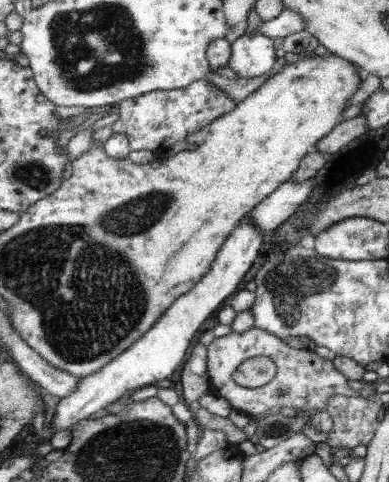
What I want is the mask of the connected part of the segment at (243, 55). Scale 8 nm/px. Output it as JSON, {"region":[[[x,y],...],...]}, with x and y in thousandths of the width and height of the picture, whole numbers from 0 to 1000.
{"region":[[[635,68],[596,89],[584,137],[596,141],[614,162],[656,162],[692,154],[707,133],[707,95],[702,81],[676,68]]]}

